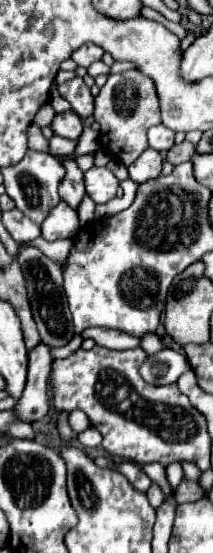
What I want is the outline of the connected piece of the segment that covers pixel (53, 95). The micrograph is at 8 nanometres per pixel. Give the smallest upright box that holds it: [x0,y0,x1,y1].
[50,87,70,113]

